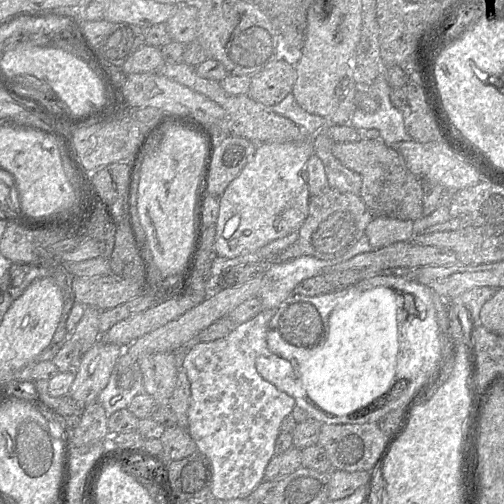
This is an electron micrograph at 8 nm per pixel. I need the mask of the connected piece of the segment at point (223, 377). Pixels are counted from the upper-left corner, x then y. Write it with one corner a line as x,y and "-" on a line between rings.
276,309
262,310
253,319
239,325
235,325
234,329
225,337
211,342
196,343
186,354
183,361
183,369
186,372
190,384
190,405
188,408
188,426
187,431
197,446
197,451
205,455
212,466
212,483
210,496
215,501
228,501
237,498
249,498
256,487
264,481
265,469
275,455
274,446
276,439
280,433
280,424
282,420
289,414
295,406
295,400
288,394
278,390
274,385
265,381
255,368
255,360
260,355
268,355
267,331
269,322
273,317

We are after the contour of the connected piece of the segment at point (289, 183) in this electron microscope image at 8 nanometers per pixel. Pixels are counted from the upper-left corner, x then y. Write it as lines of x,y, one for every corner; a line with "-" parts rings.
311,138
303,142
257,144
256,151
240,174
219,198
215,253
234,258
255,253
266,244
298,231
309,212
305,167
314,154

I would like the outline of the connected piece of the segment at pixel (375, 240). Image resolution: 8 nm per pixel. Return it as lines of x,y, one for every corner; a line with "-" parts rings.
386,216
373,217
365,229
365,235
373,249
409,241
413,234
413,221

